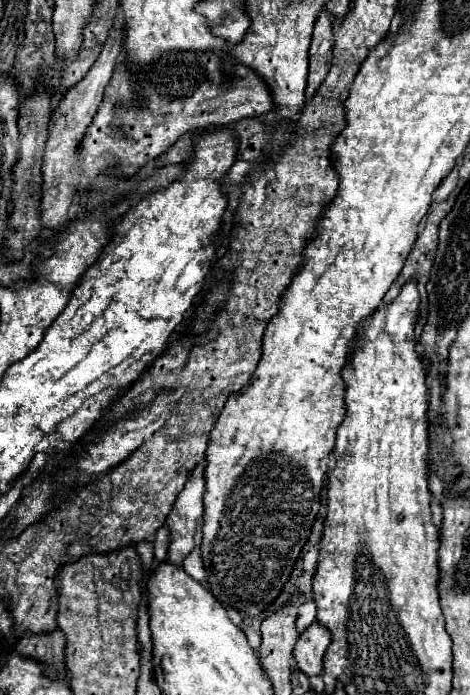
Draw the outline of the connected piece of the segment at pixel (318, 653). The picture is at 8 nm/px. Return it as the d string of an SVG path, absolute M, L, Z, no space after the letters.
M317 621L313 625L309 625L301 633L301 637L295 645L295 651L293 651L299 671L303 671L307 675L319 675L319 671L323 667L323 655L325 655L325 649L329 643L331 643L331 633L325 625L317 623Z

